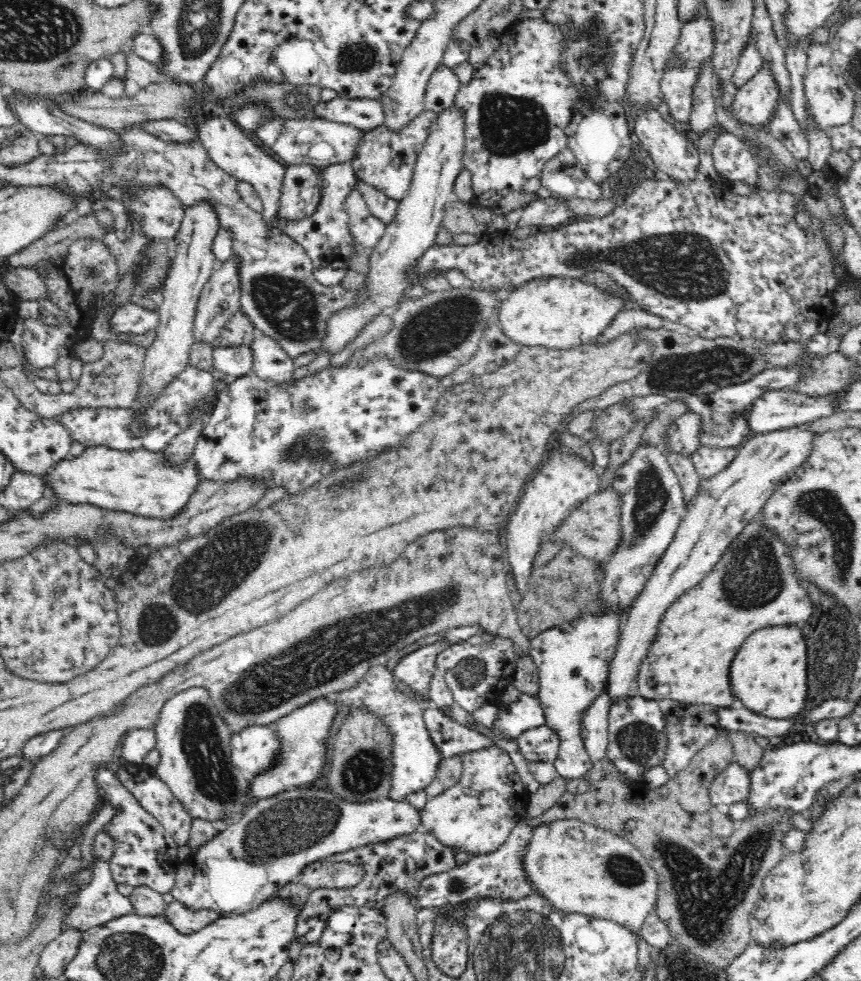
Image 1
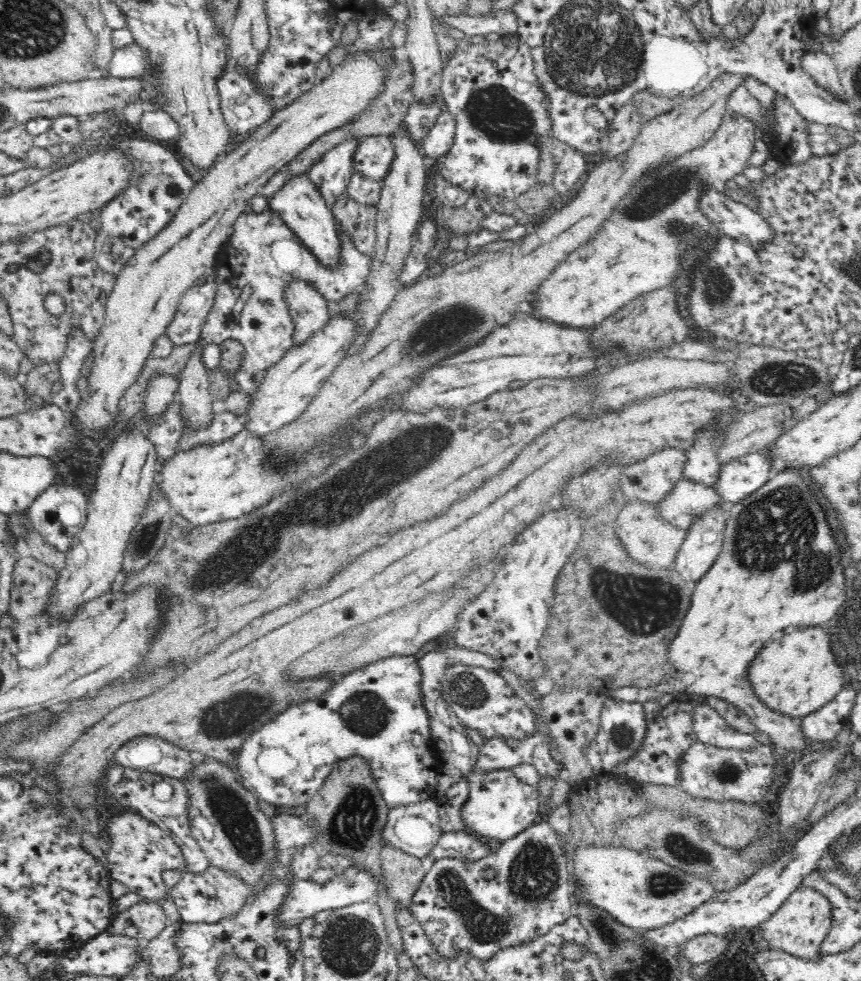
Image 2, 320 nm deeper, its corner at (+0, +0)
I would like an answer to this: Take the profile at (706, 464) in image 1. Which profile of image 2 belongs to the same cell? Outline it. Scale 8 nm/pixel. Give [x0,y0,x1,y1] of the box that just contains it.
[715,452,775,503]

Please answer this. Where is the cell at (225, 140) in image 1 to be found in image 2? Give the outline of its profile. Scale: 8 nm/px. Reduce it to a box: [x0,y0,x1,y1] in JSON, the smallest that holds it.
[268,175,341,269]

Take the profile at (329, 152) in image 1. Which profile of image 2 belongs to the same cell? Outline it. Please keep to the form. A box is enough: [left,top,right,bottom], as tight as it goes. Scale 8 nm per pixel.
[354,135,395,182]

